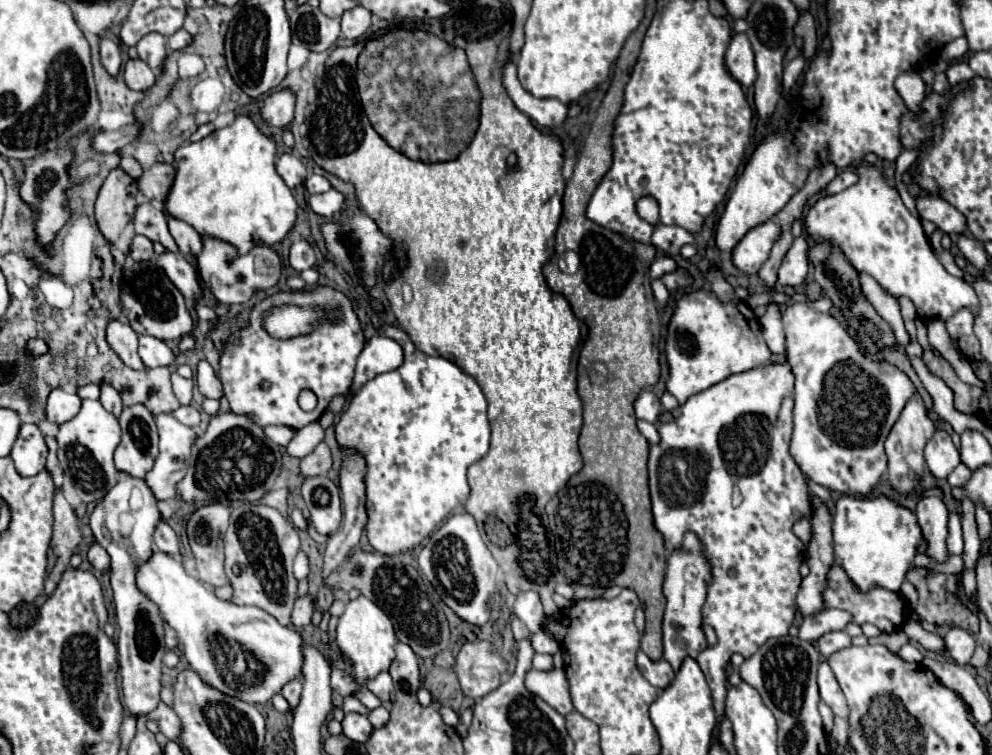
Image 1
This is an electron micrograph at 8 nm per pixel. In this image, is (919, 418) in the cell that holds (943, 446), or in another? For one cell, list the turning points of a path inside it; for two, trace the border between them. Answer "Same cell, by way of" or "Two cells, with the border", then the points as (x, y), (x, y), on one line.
Two cells, with the border (926, 469), (924, 449), (927, 445), (927, 442), (933, 437), (933, 434), (935, 433), (936, 427), (938, 425)

